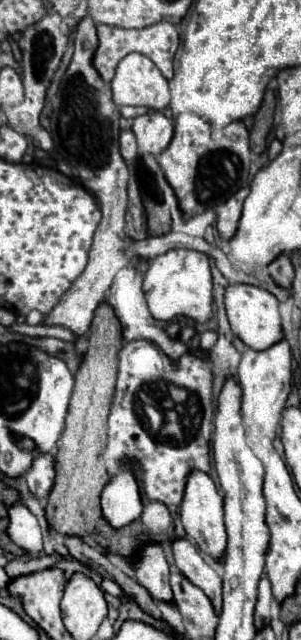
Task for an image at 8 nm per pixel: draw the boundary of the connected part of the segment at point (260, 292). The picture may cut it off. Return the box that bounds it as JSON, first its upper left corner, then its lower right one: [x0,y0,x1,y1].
[225,284,285,350]

